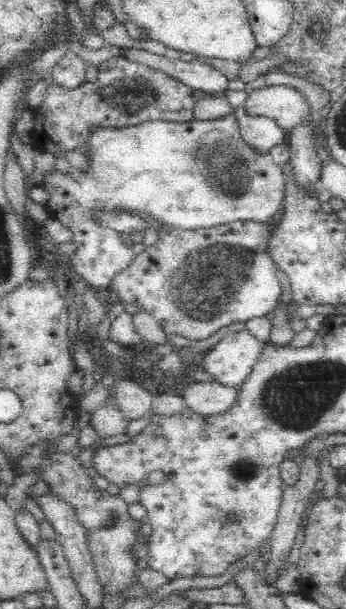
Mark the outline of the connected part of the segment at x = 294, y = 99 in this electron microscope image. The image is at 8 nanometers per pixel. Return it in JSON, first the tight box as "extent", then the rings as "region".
{"extent":[242,85,310,133],"region":[[[272,85],[250,92],[242,108],[248,114],[273,119],[286,133],[310,119],[306,98],[294,87],[286,85]]]}

